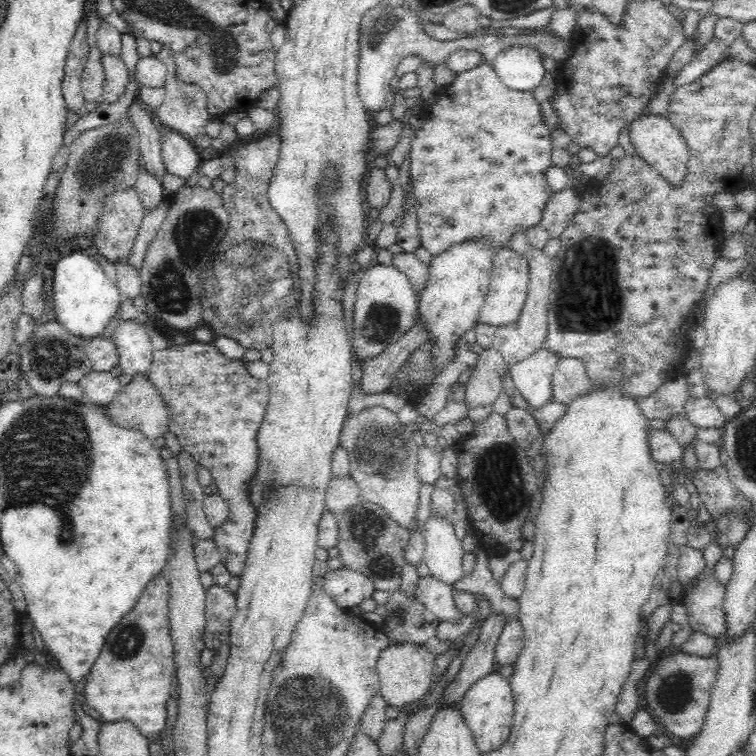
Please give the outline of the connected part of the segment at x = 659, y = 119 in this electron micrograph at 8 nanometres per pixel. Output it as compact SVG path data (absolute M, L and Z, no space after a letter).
M642 114L629 126L629 137L636 147L636 151L654 170L657 170L674 188L680 188L686 174L688 174L688 162L690 150L680 131L667 117L654 114Z

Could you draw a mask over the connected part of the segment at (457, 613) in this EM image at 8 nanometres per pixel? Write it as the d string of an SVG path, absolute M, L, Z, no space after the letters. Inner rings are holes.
M432 575L426 580L418 580L415 598L440 621L447 620L457 624L467 615L458 609L454 589L448 583L433 578Z

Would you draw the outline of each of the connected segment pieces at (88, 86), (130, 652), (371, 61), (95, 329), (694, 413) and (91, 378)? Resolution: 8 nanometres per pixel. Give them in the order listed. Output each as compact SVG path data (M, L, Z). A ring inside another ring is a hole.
M90 46L91 56L86 62L86 69L81 77L82 98L85 103L95 102L97 105L104 102L105 73L100 58L102 53L99 46Z
M159 575L144 588L142 596L138 598L134 608L126 616L123 616L122 622L112 628L110 634L106 636L102 652L84 677L83 689L85 701L100 713L104 722L131 722L145 737L153 737L165 727L166 702L170 698L170 692L174 689L170 686L170 682L176 666L169 612L170 585L164 577Z
M382 4L372 11L368 11L361 23L360 61L358 65L357 92L360 100L370 113L380 112L386 106L388 94L392 92L390 82L396 76L396 69L400 61L408 55L416 55L421 62L429 64L432 70L436 66L445 64L452 52L465 49L478 52L484 60L493 63L494 58L507 47L521 43L522 37L513 32L483 35L474 38L458 38L442 42L434 40L420 27L416 11L406 8L388 9Z
M76 251L62 256L54 265L53 271L56 320L70 332L85 339L102 334L110 318L118 316L117 310L123 299L115 281L104 273L96 260L84 252Z
M708 396L689 397L683 406L686 418L697 428L723 427L726 422L722 411Z
M92 370L87 375L80 377L77 383L90 403L104 407L112 402L121 387L118 377L112 375L110 371L99 373Z

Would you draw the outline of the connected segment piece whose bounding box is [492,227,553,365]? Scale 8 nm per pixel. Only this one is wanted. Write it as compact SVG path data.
M518 227L515 231L512 231L507 247L528 259L529 288L522 314L516 319L516 322L497 327L492 346L504 357L506 362L514 365L522 362L522 360L526 360L528 356L532 356L537 350L542 349L544 341L548 336L547 316L549 299L551 298L551 276L553 270L552 259L544 254L542 249L534 248L530 244L527 230L524 227Z

